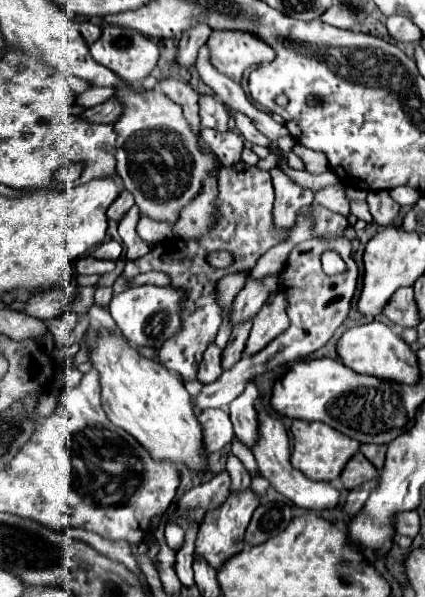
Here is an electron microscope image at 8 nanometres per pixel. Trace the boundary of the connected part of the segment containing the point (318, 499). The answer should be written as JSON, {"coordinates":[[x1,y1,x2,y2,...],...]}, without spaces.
{"coordinates":[[257,403,257,411,259,411,259,441,253,447,253,455,255,455,257,463,259,463,261,475,271,483,271,487,277,493,281,493,283,497,293,501,297,507,311,509,311,511,333,511,339,505,341,491,333,483,317,483,313,479,307,479,301,471,293,469,289,465,289,455,291,455,289,435,285,431,281,419,271,417,269,413,265,413,259,403]]}

